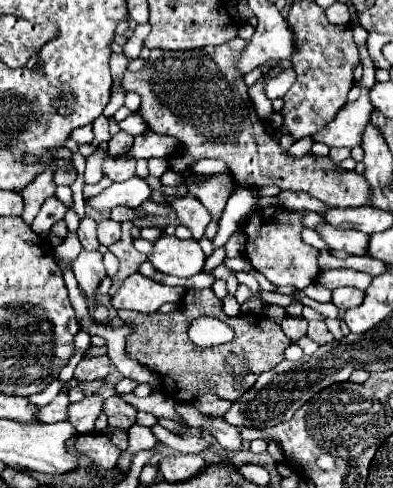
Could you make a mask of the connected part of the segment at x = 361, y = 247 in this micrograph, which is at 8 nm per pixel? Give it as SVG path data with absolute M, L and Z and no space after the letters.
M326 219L320 221L316 227L316 233L326 241L328 249L342 249L348 255L366 255L368 249L368 235L352 229L340 229L340 227L330 227Z

